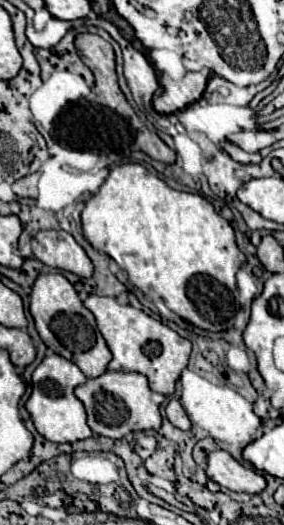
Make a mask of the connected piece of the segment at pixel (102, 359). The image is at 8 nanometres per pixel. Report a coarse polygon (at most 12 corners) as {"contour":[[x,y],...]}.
{"contour":[[62,274],[36,278],[30,314],[42,342],[88,378],[112,354]]}

